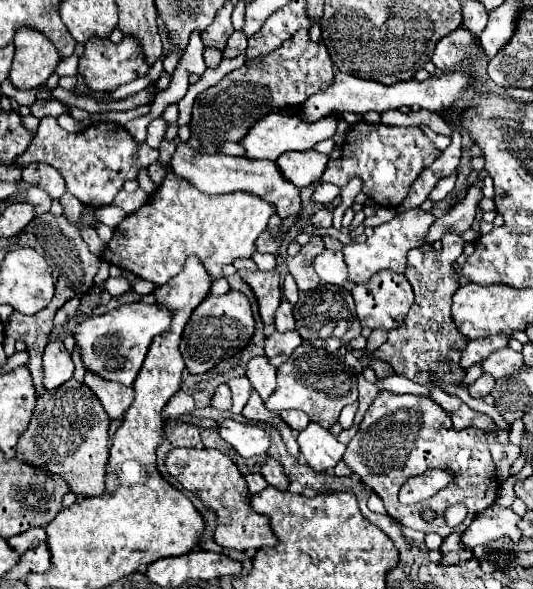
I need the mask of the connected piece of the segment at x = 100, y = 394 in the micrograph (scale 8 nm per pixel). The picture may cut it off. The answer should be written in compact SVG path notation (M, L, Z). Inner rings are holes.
M85 373L85 381L83 381L101 401L109 421L121 419L121 415L125 413L125 409L131 405L135 393L131 387L123 387L123 385L115 385L109 381L103 381L101 377L95 377L93 373Z

